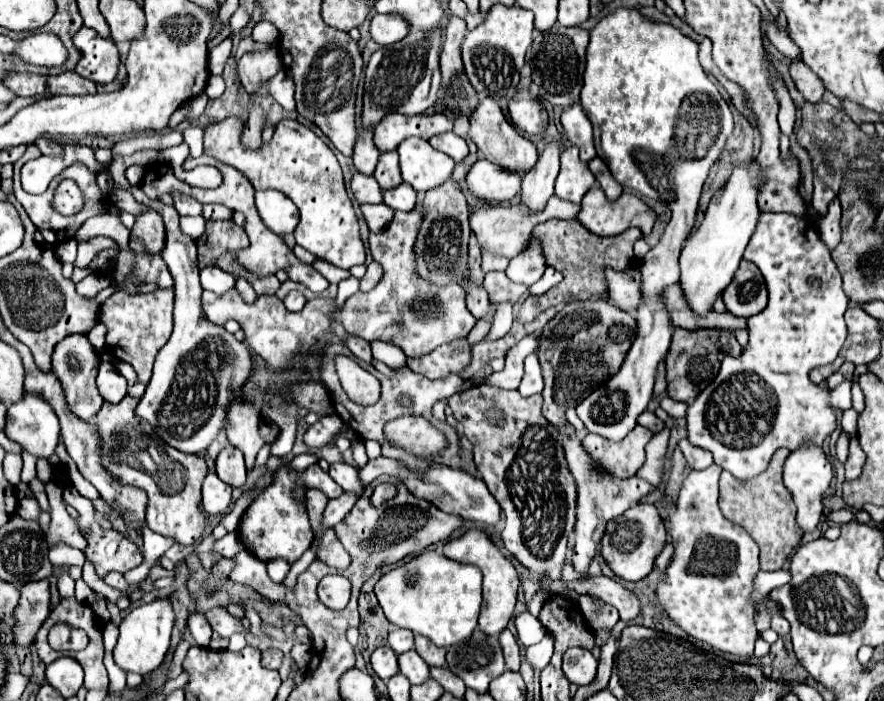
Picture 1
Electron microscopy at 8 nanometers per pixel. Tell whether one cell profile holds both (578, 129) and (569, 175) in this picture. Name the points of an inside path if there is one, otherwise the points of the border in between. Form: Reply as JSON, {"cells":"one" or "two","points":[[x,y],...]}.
{"cells":"two","points":[[569,144],[573,144],[574,146],[578,147],[578,150],[580,151],[581,161],[588,162]]}

